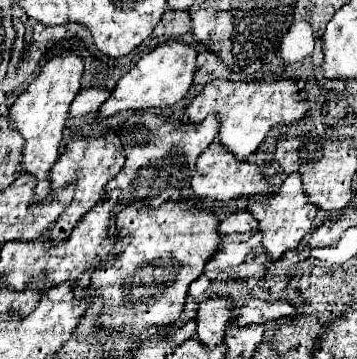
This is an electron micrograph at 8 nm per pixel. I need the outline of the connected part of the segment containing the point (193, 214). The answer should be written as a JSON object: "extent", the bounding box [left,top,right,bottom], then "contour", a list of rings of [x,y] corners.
{"extent":[86,203,218,335],"contour":[[[164,203],[156,209],[152,207],[124,207],[116,215],[116,227],[118,227],[118,239],[114,243],[114,249],[110,255],[100,263],[100,267],[92,275],[92,285],[86,289],[90,297],[102,299],[102,311],[100,311],[100,333],[112,335],[142,335],[152,333],[150,329],[156,329],[156,333],[164,333],[168,325],[180,319],[180,313],[184,311],[184,301],[188,295],[188,287],[194,279],[198,279],[204,271],[204,265],[218,249],[218,219],[206,211],[196,209],[190,203]]]}

